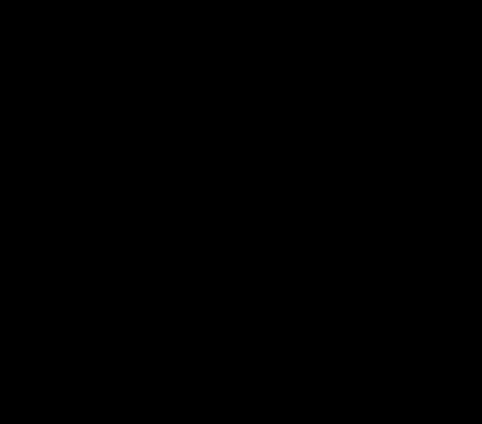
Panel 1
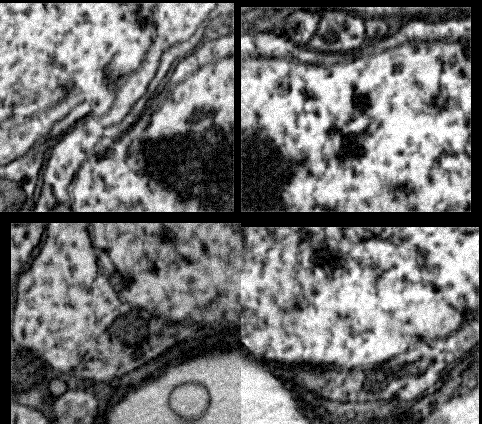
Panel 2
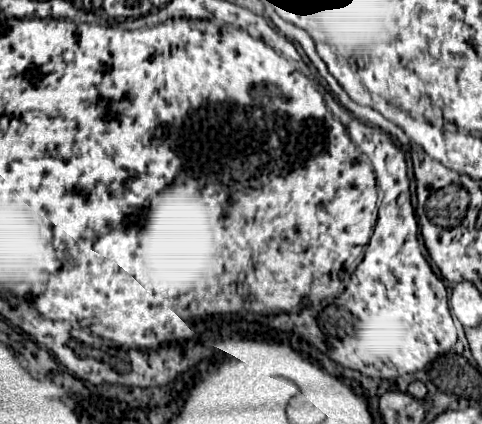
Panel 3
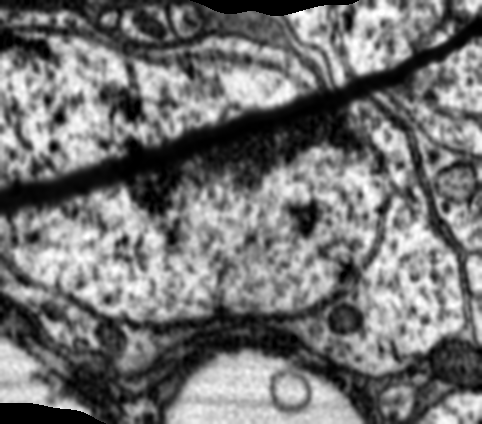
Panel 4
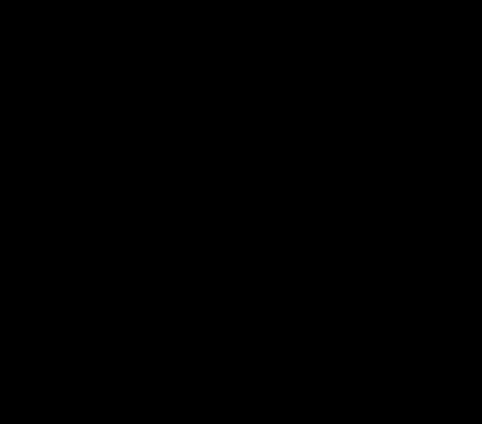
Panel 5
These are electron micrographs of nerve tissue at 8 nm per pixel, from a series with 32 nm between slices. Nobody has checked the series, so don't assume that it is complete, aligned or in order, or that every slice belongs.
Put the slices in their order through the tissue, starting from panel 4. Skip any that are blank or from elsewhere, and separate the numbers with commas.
4, 2, 3

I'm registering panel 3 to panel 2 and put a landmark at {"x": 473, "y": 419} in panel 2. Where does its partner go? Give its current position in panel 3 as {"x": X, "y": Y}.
{"x": 25, "y": 400}

